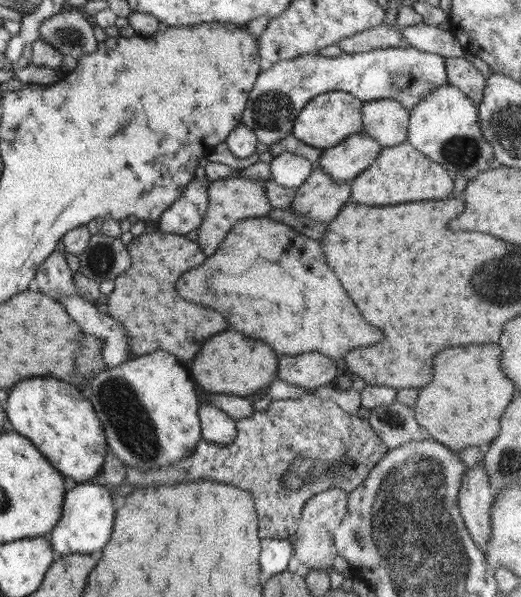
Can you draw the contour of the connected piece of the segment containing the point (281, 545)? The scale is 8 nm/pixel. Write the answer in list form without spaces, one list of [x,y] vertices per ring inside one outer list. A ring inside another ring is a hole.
[[[260,539],[259,565],[262,572],[277,575],[287,570],[293,545],[288,539]]]

